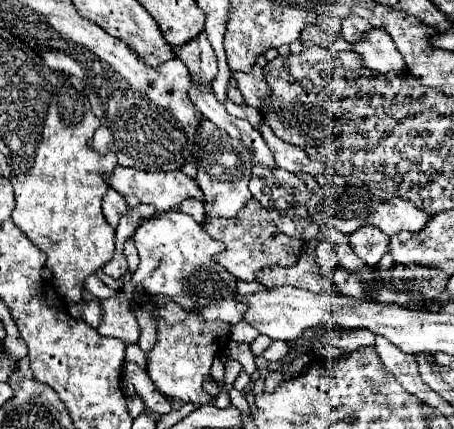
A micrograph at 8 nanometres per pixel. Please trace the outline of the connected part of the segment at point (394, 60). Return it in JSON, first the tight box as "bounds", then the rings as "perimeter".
{"bounds":[355,29,405,75],"perimeter":[[[373,29],[365,35],[365,41],[355,45],[355,53],[359,53],[365,61],[365,67],[385,75],[389,71],[405,71],[405,61],[397,51],[393,39],[385,35],[385,31]]]}

